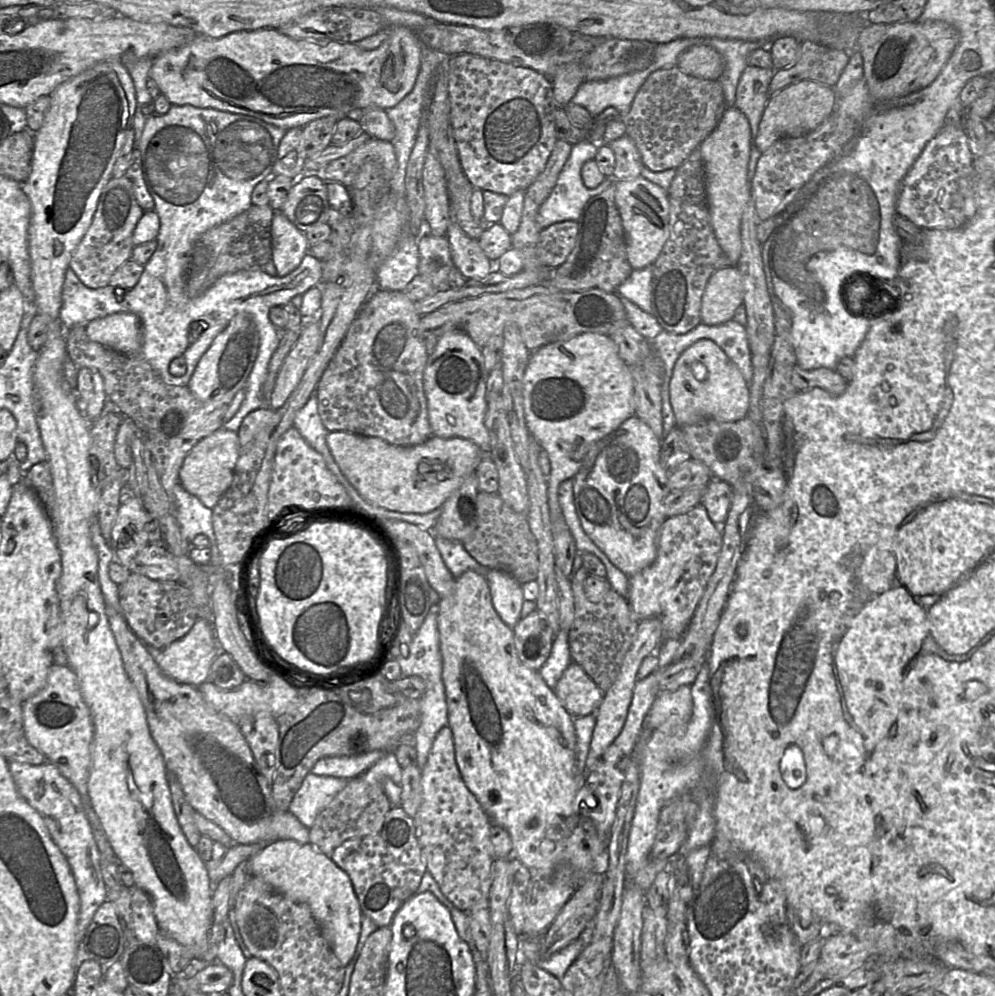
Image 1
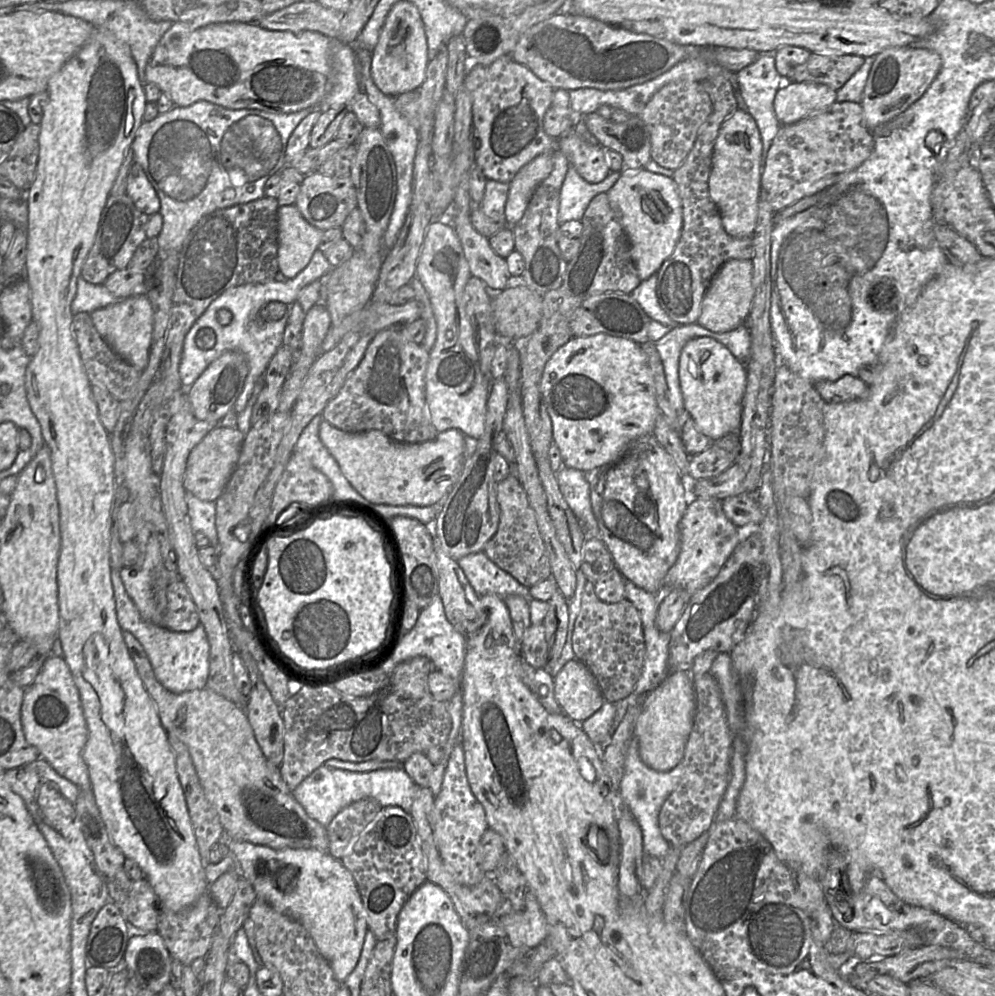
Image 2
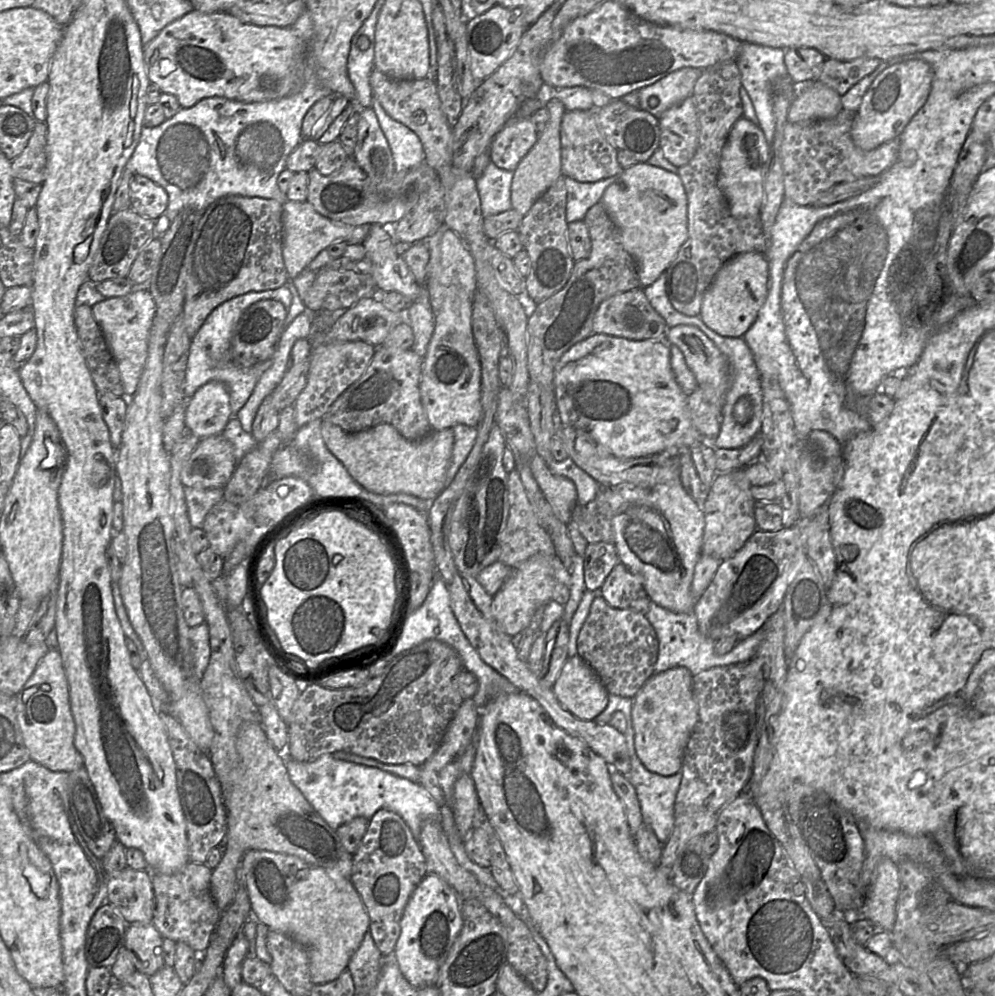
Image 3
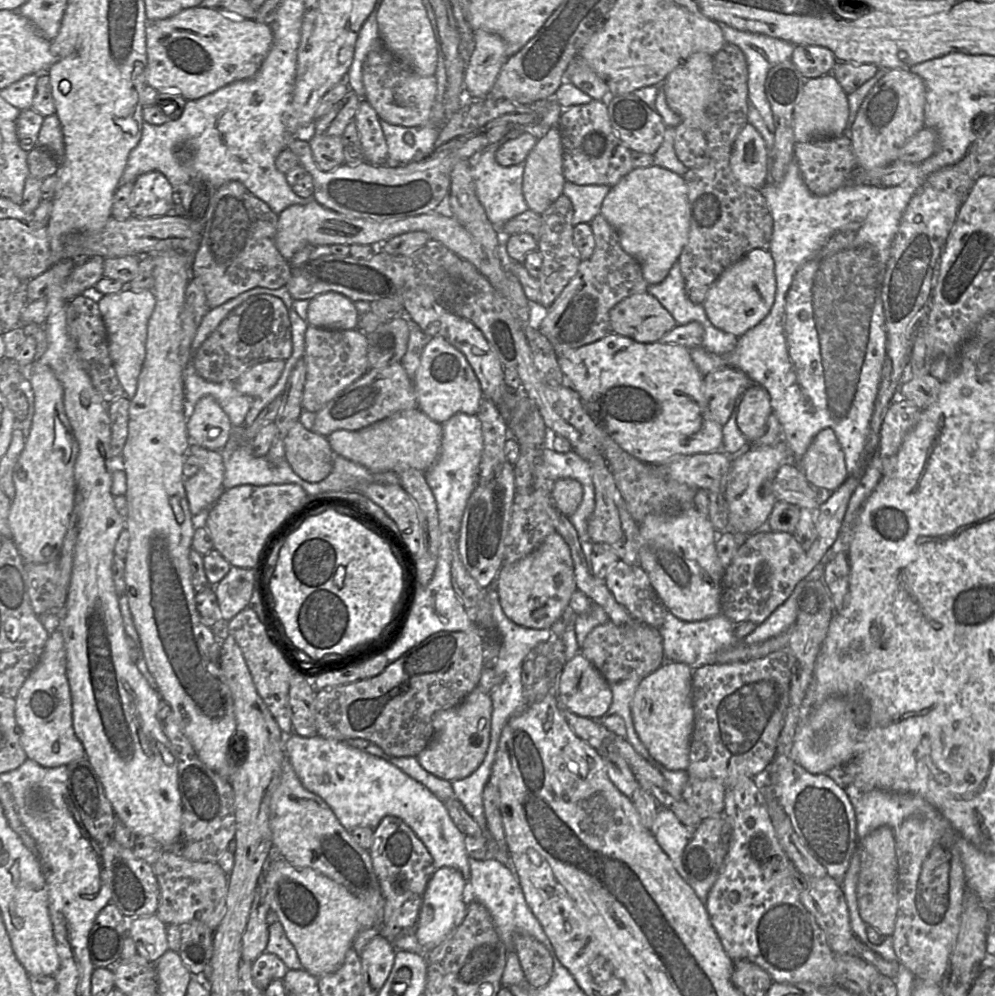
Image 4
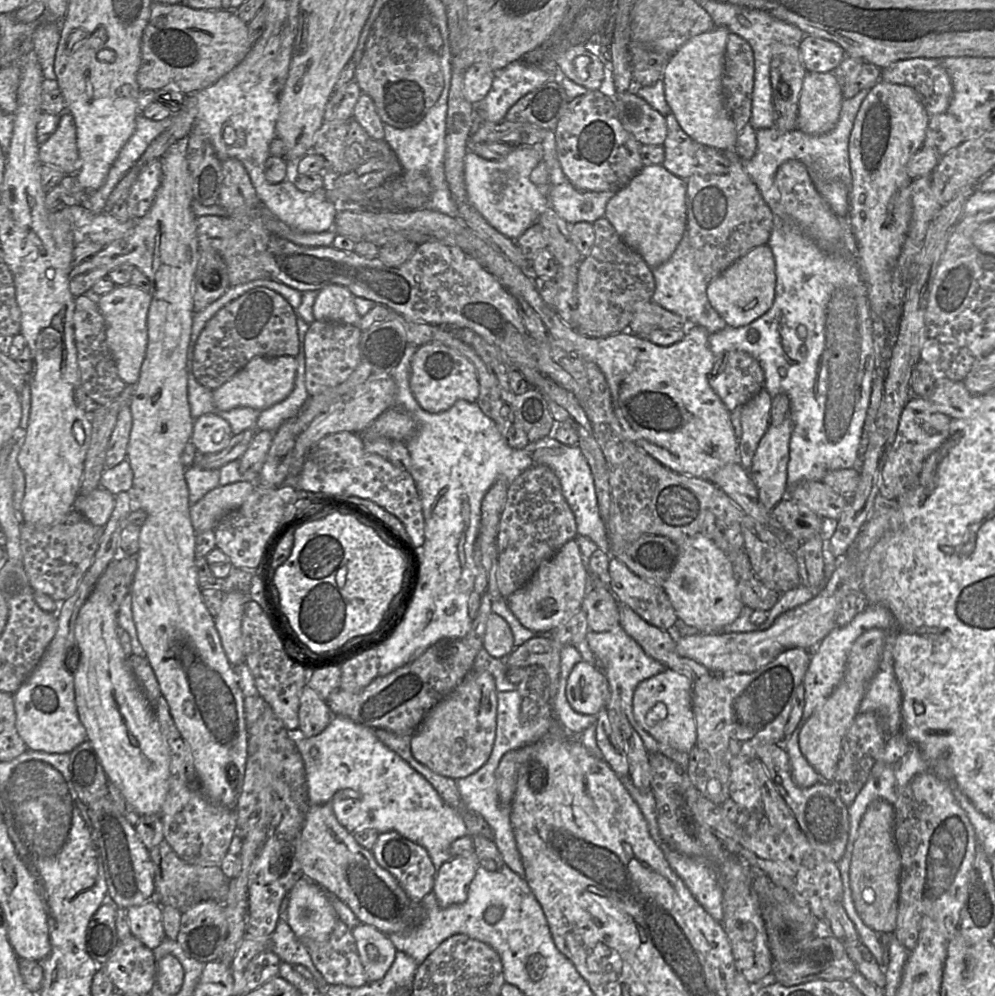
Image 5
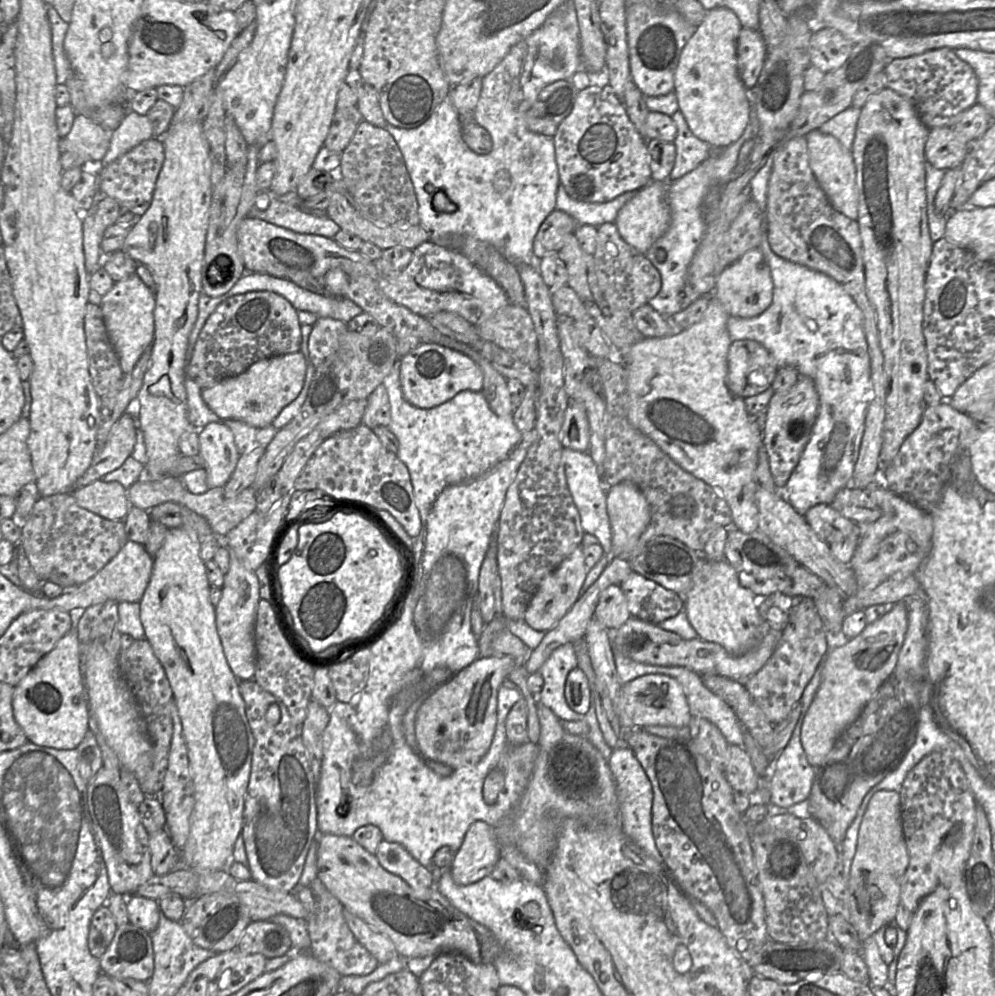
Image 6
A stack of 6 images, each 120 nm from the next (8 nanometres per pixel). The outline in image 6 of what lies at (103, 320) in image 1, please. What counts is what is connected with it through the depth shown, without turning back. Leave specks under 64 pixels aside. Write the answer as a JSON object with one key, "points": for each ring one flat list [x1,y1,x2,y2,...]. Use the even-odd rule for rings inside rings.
{"points":[[133,273,126,279,114,283,112,288,102,296,100,307,121,369,125,374,128,374,132,371,142,353,152,345,155,295,141,278]]}

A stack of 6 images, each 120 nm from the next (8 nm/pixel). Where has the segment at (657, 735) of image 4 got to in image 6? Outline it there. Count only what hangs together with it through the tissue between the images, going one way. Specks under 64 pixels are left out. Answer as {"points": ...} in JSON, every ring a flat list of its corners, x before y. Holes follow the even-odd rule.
{"points":[[645,674,621,685,620,699,634,728,646,726,689,726,692,715,681,684,663,674]]}

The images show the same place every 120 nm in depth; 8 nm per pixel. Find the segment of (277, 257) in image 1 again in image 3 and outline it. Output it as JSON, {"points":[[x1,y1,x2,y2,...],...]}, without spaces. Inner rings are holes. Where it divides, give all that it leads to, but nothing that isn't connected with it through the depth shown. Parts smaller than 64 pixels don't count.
{"points":[[287,200,282,205,282,257,289,280,298,276,322,250,336,241,362,244,370,226,371,224,352,226,334,221,319,214,307,201]]}

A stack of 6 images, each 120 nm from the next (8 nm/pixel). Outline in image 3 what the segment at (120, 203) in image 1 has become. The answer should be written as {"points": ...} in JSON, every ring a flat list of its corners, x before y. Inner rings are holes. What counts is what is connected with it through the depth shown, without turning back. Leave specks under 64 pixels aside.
{"points":[[131,208,113,212,90,265,89,280,99,283,106,279,127,277,136,257,154,236,153,227,153,219,143,217]]}

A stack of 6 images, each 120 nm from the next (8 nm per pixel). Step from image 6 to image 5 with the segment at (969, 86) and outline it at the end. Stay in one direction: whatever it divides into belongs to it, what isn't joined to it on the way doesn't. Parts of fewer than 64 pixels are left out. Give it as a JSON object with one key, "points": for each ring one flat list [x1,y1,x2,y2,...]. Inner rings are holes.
{"points":[[913,58,897,61,882,69,881,80,913,88,930,116,946,113,953,86,941,60]]}

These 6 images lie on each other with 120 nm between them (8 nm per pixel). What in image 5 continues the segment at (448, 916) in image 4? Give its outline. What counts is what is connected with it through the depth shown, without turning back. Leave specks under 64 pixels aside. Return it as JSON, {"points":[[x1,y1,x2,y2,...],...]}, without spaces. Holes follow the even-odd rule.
{"points":[[476,854,453,857,437,871,432,892,441,907,461,904,468,897,469,885,475,877,480,863]]}

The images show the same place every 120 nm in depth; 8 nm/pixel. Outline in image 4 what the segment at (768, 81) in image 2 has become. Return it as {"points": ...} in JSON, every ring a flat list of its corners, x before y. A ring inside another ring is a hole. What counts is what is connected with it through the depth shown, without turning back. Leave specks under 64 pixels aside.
{"points":[[718,23,722,29,723,36,727,43,738,46,744,53,748,66,748,97,749,101,758,110,769,131,774,133,775,124,770,102,765,91,765,83,768,72,774,66,791,60,795,45,792,43,770,37,764,34,751,33,737,30,725,23]]}

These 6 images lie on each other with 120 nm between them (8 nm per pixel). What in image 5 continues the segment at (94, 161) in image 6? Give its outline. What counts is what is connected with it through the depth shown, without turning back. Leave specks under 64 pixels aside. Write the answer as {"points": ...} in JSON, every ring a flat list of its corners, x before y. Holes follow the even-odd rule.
{"points":[[69,113,60,114,55,132,39,147,41,163,54,164,68,174,75,173,80,166,76,143,76,126]]}

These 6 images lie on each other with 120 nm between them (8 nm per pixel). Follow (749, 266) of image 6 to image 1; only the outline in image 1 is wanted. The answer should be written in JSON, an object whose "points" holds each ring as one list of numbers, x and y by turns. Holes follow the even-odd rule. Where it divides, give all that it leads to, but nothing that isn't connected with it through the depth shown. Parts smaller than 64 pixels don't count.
{"points":[[736,265,717,270,707,282,701,302,702,324,716,326,733,320,739,306,743,305,743,279]]}

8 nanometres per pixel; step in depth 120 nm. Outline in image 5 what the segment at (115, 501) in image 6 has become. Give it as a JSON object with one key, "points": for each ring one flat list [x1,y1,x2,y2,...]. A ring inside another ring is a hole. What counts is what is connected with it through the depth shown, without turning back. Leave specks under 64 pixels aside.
{"points":[[97,487,87,495,78,494,74,509,80,512,92,525,105,527,115,505,115,496,108,490]]}

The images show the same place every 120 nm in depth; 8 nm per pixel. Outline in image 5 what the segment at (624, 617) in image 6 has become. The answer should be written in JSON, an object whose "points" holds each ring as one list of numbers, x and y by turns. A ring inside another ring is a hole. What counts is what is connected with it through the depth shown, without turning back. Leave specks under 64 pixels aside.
{"points":[[593,587,585,595,581,609,587,616,590,630,604,632,619,626,616,596,606,587]]}

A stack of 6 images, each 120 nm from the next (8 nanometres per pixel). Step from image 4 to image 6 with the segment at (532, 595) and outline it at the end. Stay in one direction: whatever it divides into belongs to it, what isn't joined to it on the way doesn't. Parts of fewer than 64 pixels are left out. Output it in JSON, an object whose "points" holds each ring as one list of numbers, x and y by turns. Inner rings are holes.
{"points":[[577,547,552,573,540,583,528,604,524,621,534,630,547,632,552,629,572,608,580,597,580,590,588,569,585,565,582,547]]}

